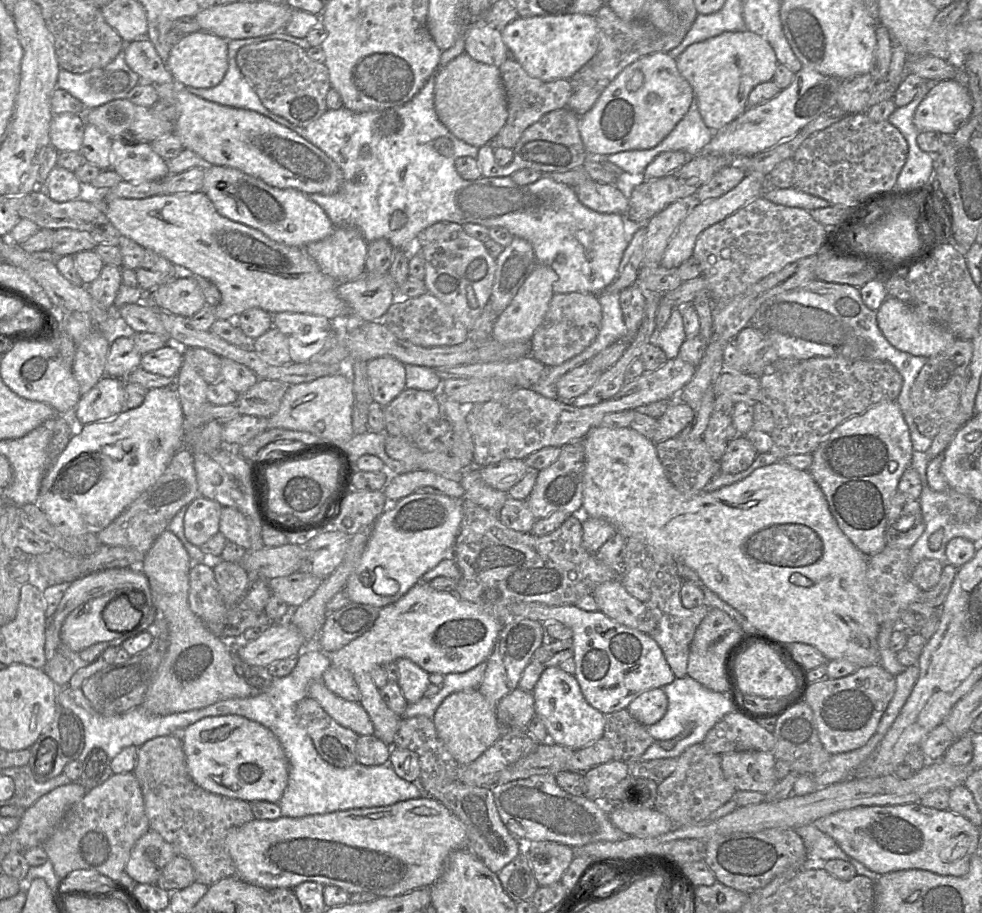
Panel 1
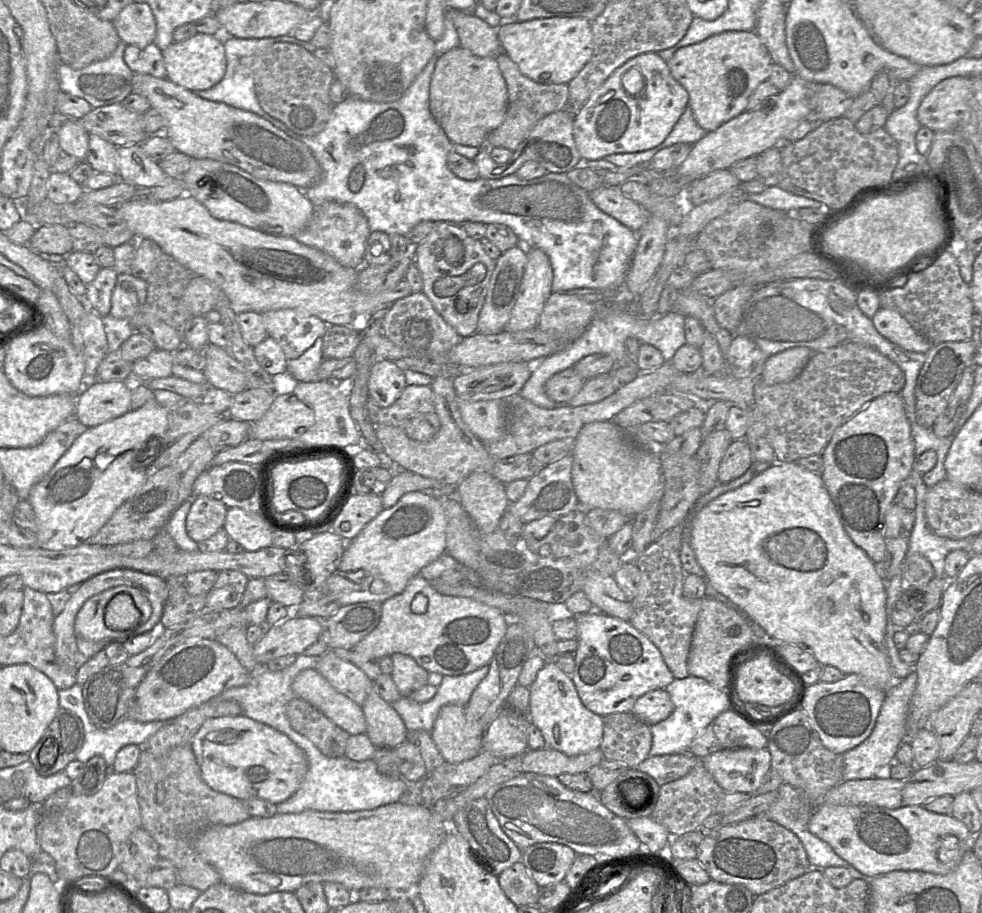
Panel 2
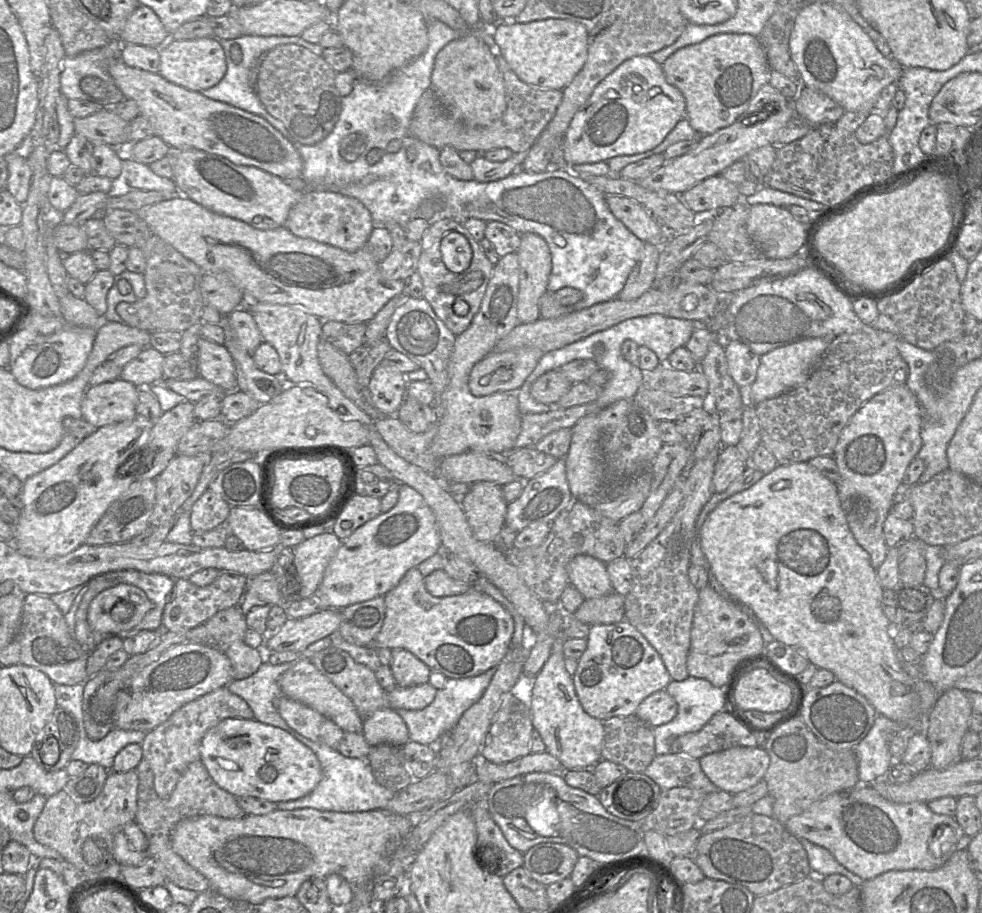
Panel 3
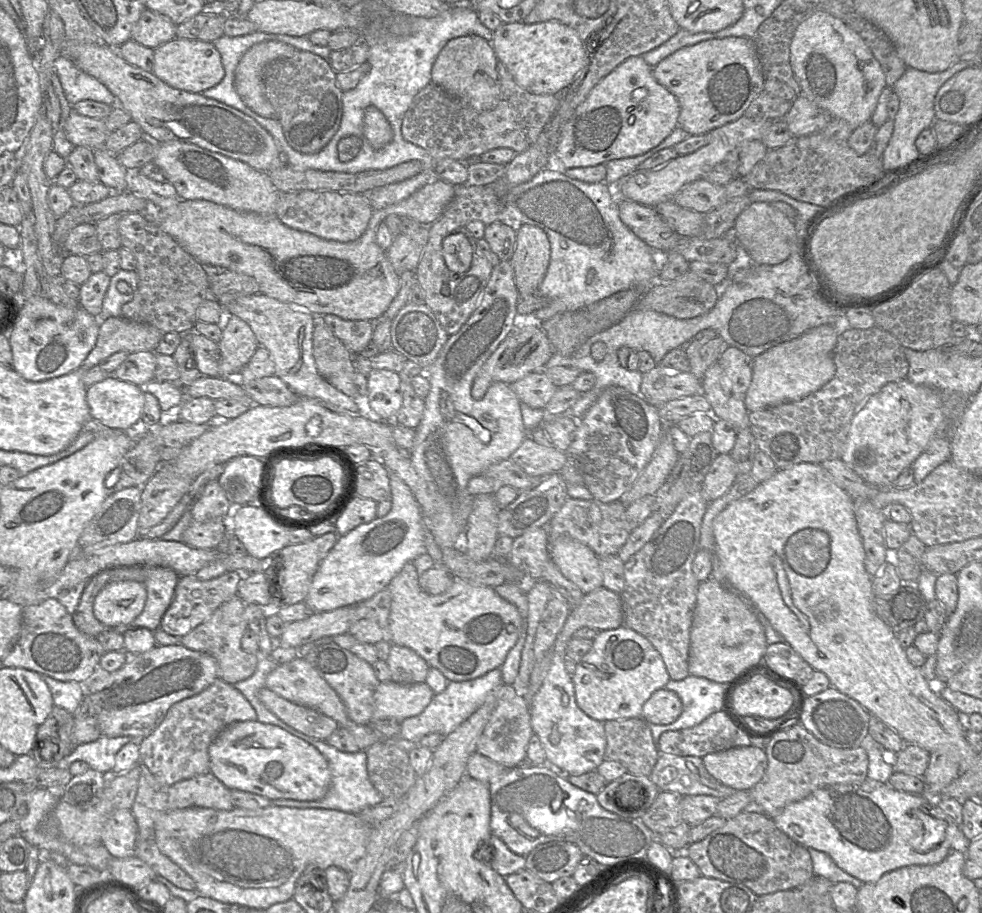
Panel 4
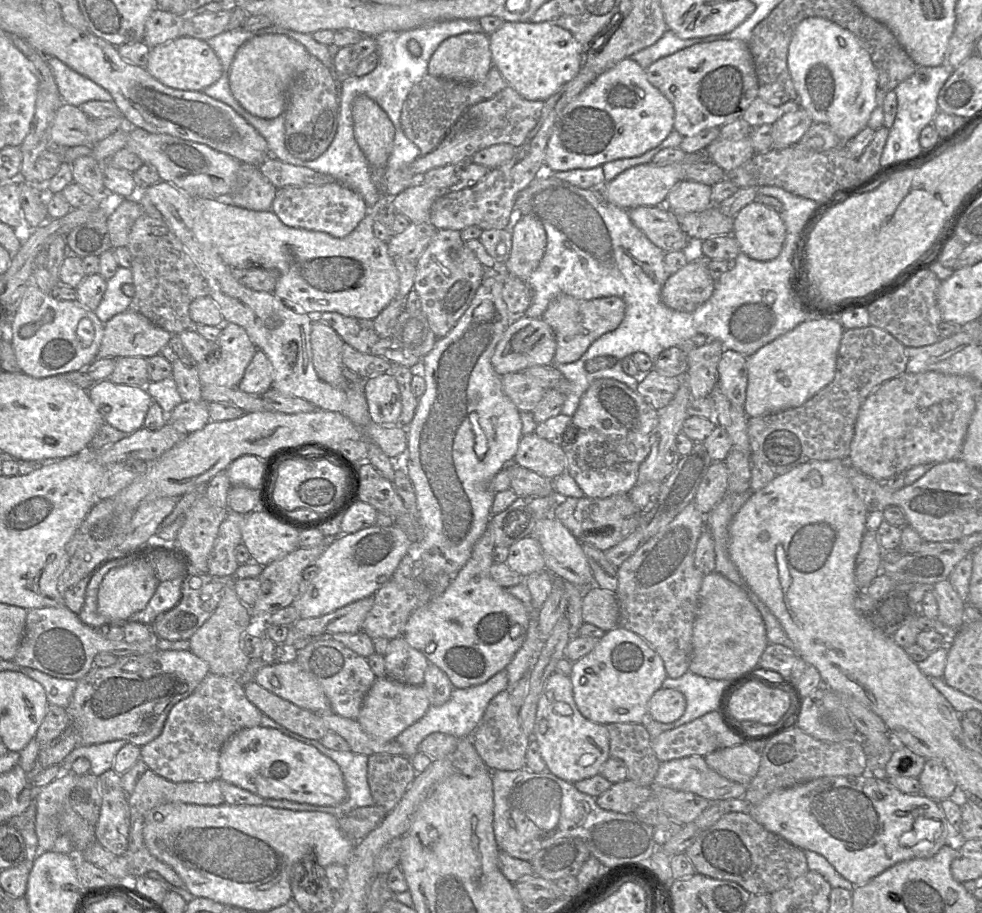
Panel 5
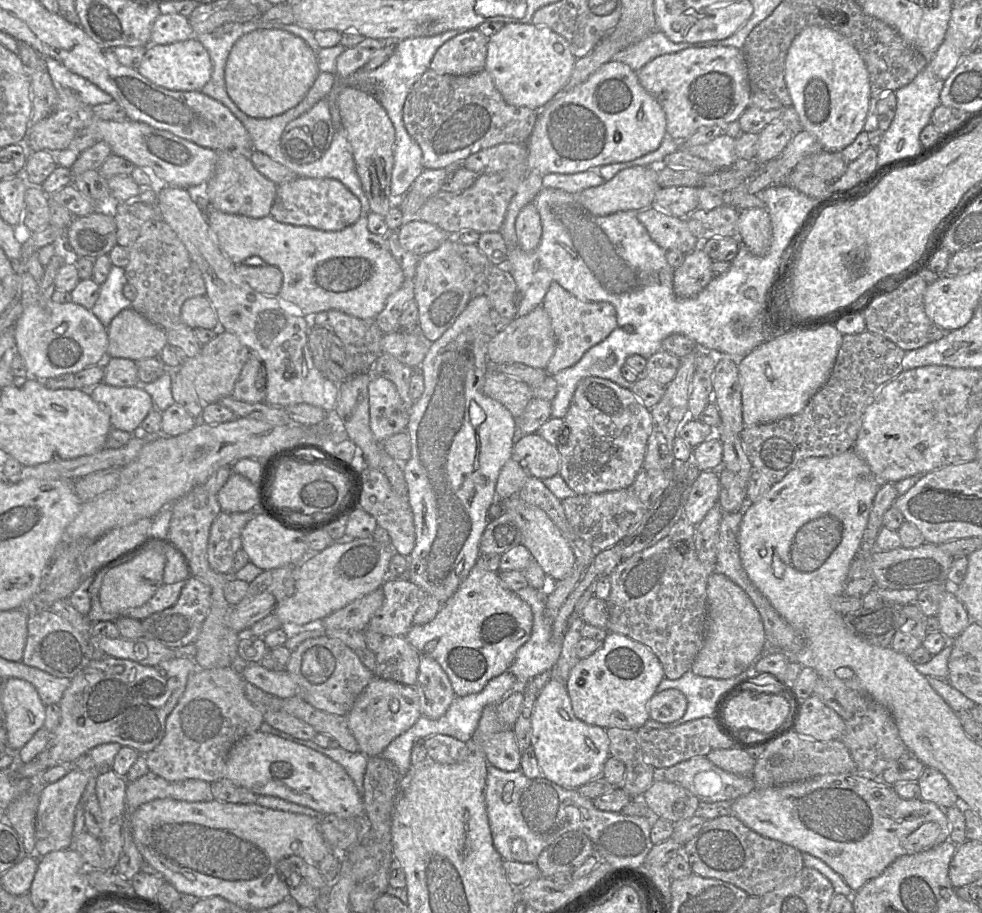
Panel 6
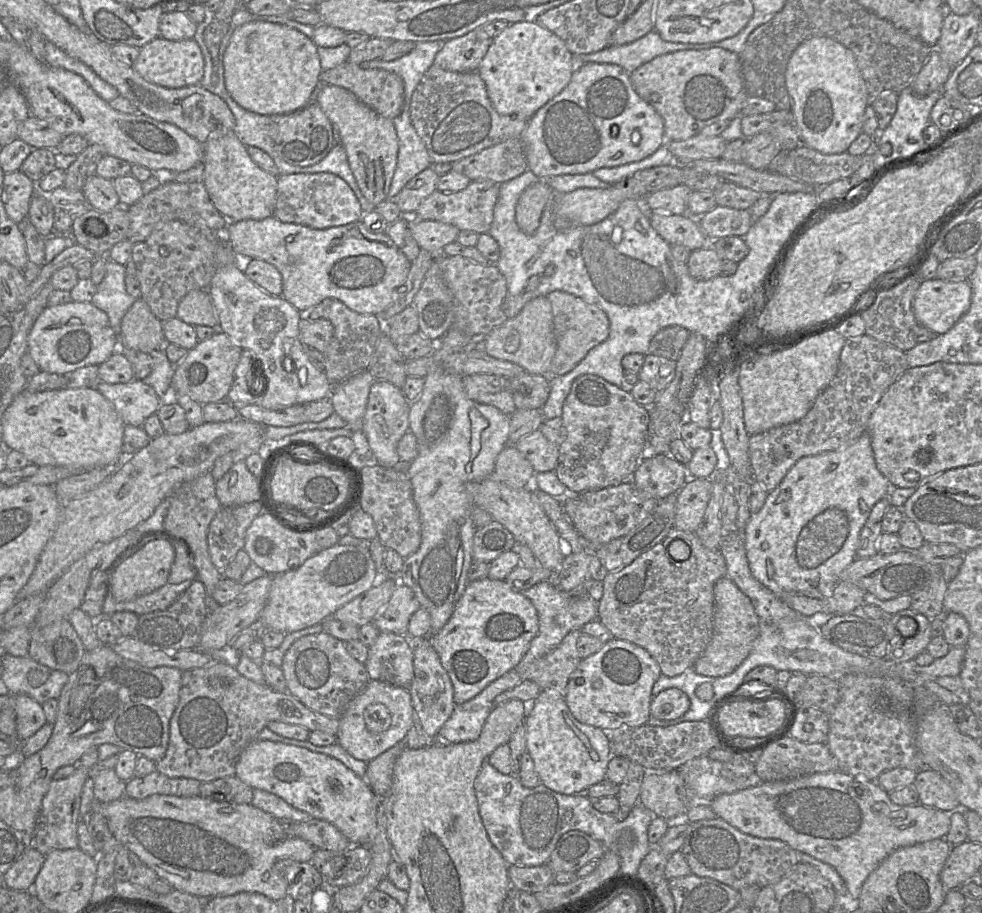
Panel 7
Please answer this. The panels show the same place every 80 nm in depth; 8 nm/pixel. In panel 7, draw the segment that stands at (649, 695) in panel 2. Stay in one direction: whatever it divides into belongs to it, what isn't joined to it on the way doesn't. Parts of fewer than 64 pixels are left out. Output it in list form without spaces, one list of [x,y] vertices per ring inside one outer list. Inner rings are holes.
[[[678,688],[661,691],[650,703],[650,714],[659,720],[675,720],[690,708],[688,696]]]

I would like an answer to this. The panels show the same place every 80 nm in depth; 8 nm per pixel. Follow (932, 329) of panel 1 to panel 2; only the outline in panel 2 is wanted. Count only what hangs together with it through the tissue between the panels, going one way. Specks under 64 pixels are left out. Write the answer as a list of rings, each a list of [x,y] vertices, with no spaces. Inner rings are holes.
[[[880,308],[872,322],[883,337],[904,350],[927,353],[933,345],[896,310]]]

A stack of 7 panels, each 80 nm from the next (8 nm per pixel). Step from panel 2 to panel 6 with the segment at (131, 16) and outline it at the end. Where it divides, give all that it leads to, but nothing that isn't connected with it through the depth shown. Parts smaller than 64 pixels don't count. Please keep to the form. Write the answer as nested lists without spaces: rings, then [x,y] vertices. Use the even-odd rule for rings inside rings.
[[[176,12],[160,14],[155,20],[150,36],[150,44],[166,45],[196,38],[188,17]]]

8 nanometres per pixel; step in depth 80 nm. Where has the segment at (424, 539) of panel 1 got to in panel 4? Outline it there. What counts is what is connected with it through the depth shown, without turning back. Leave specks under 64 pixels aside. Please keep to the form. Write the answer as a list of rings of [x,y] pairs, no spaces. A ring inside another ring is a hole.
[[[388,470],[392,507],[383,517],[376,517],[341,536],[314,573],[305,604],[312,612],[325,612],[357,605],[390,583],[407,562],[426,553],[423,542],[422,512],[410,488]]]

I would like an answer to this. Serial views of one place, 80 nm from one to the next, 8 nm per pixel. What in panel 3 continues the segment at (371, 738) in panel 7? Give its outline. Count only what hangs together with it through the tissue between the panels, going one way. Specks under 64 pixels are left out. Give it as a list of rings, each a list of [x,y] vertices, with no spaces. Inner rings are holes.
[[[428,682],[405,688],[396,686],[386,693],[386,703],[394,710],[421,710],[433,701],[436,693],[437,689]]]

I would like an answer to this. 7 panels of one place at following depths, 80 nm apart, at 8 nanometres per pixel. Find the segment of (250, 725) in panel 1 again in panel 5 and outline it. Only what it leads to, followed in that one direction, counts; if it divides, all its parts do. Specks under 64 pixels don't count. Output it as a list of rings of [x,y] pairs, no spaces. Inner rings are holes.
[[[261,725],[240,730],[224,744],[219,778],[263,799],[286,799],[317,806],[334,806],[347,797],[338,764],[317,748]]]

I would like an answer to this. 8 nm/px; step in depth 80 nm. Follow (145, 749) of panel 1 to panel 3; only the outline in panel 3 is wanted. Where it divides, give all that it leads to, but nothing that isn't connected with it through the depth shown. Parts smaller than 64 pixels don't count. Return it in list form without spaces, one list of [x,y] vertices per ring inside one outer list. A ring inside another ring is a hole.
[[[142,759],[135,770],[139,778],[135,821],[146,836],[147,857],[155,859],[163,866],[167,881],[198,893],[209,890],[210,884],[207,878],[174,852],[171,835],[176,825],[187,818],[210,815],[236,819],[246,815],[236,797],[215,783],[201,760],[187,767],[171,795],[165,799],[160,798],[155,791],[154,774],[146,760]]]

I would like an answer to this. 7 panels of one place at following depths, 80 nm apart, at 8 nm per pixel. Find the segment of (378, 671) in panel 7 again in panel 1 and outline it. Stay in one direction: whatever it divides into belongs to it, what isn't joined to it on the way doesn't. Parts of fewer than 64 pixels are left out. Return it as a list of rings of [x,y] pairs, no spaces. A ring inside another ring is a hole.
[[[400,658],[396,661],[399,669],[397,681],[406,701],[415,703],[419,701],[429,687],[429,673],[407,658]]]

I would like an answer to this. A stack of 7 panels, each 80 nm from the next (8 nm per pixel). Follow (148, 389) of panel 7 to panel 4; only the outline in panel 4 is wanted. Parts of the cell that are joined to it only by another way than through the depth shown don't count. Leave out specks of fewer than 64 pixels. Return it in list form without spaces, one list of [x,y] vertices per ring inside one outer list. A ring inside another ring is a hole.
[[[110,375],[86,389],[90,417],[114,431],[134,432],[140,427],[144,394],[143,387]]]

